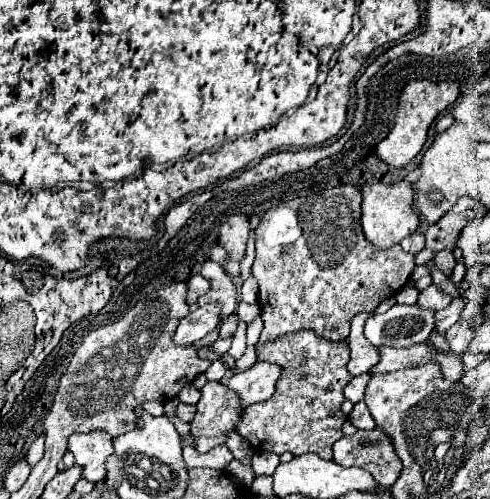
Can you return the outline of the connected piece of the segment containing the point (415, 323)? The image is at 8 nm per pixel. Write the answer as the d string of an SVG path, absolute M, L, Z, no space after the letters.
M395 304L383 314L373 314L365 322L365 338L373 346L411 348L429 338L435 328L435 312L419 304Z

